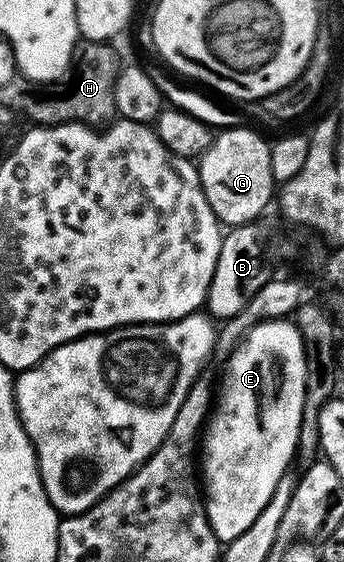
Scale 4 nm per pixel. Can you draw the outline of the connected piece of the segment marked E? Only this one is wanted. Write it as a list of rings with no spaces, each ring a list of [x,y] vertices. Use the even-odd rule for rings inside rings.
[[[294,320],[259,321],[239,340],[238,345],[230,350],[228,357],[231,358],[228,359],[227,366],[223,369],[223,382],[217,385],[217,396],[214,398],[213,408],[207,418],[205,432],[201,437],[201,489],[205,494],[207,518],[215,537],[225,545],[233,539],[237,539],[261,515],[261,510],[265,507],[265,503],[269,503],[269,498],[273,496],[277,483],[281,483],[281,475],[285,475],[292,468],[291,460],[293,463],[297,457],[298,433],[301,427],[302,407],[305,403],[306,391],[302,335],[299,334]]]

